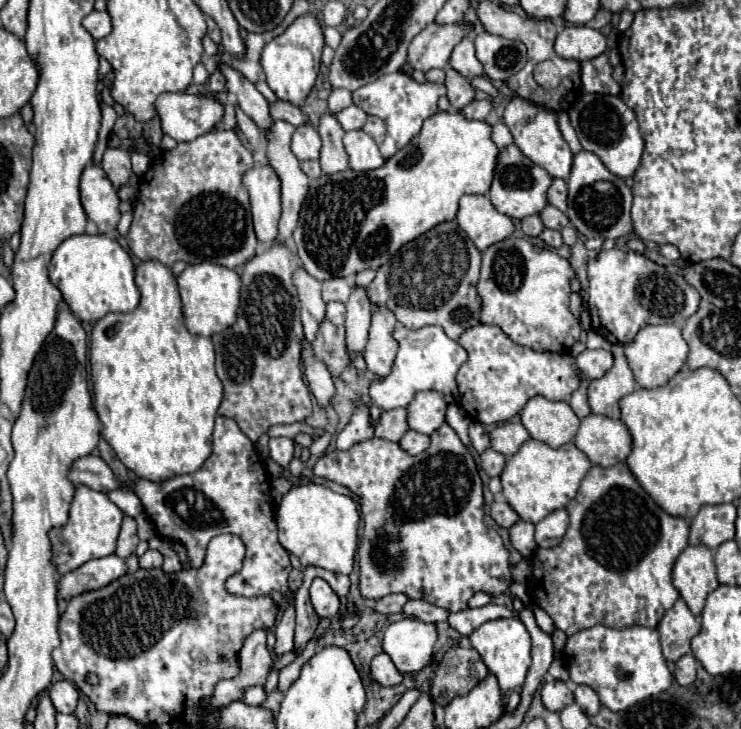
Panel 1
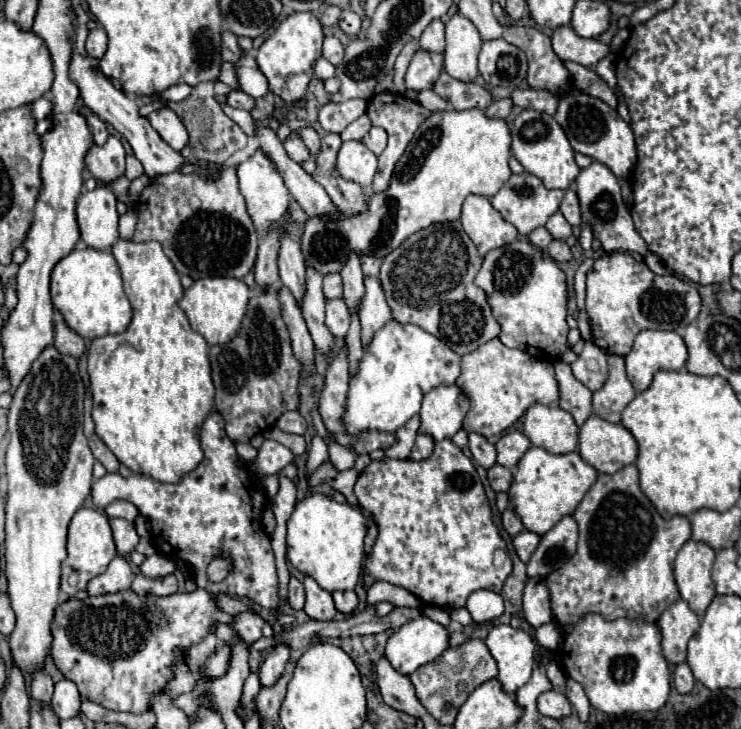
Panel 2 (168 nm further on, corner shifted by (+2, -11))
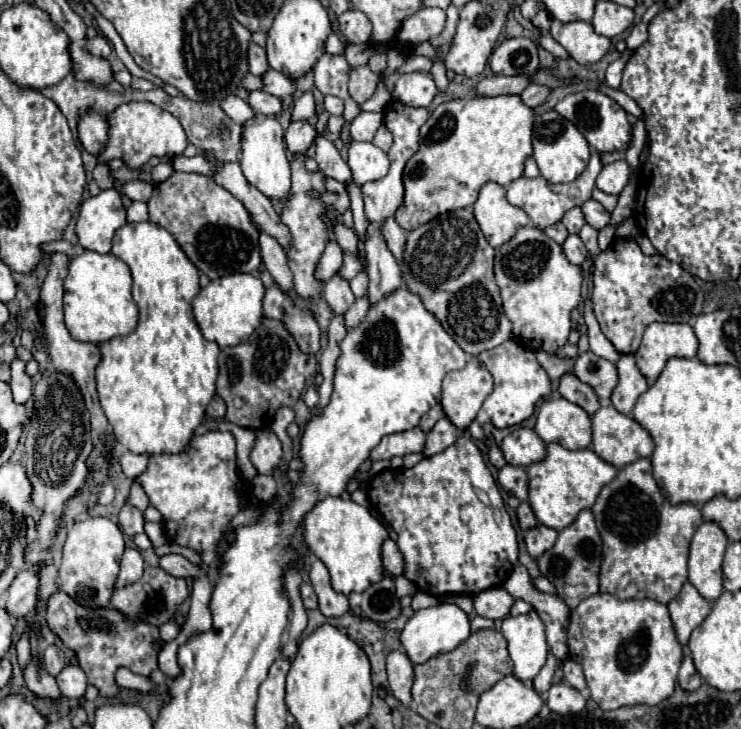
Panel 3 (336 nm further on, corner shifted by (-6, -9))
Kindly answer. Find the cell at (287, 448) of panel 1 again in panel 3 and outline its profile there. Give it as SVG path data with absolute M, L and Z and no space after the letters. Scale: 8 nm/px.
M256 430L256 444L252 448L250 460L258 474L272 474L282 458L282 444L274 432Z

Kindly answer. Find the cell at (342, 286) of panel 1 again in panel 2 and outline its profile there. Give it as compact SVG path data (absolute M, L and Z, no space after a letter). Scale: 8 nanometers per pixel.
M340 274L324 276L324 298L342 298L342 278L340 278Z

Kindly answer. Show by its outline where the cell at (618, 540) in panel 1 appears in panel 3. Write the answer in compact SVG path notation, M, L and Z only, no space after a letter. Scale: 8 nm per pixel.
M640 458L624 466L618 476L602 488L592 506L596 528L602 538L600 594L612 594L620 600L650 598L668 604L678 596L688 580L688 548L702 514L694 504L672 506L652 478L652 464Z

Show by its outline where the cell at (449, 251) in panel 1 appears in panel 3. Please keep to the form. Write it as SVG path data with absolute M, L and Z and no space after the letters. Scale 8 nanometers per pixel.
M462 208L458 212L448 212L408 234L406 250L402 258L402 280L406 288L420 296L424 308L436 316L436 320L442 324L442 328L466 350L468 354L476 356L482 350L490 350L508 338L512 338L512 326L510 320L502 312L502 300L498 286L494 282L492 272L492 260L494 260L494 248L486 242L484 234L480 232L472 208Z

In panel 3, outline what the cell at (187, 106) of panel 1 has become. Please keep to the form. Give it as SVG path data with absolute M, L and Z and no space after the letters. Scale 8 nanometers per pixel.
M150 102L122 104L118 110L110 114L108 124L110 124L110 144L102 154L104 162L110 162L112 158L122 158L130 168L140 168L152 156L170 158L174 154L182 154L188 146L186 132L180 120Z

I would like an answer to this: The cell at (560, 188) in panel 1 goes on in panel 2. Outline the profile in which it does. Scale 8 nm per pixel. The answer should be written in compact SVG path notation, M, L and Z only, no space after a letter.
M568 188L564 202L560 206L560 212L564 214L564 218L572 224L572 226L580 226L582 224L582 212L580 212L580 204L578 204L578 194L574 188Z

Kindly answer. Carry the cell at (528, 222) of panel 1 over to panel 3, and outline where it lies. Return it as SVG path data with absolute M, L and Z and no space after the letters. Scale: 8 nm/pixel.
M556 222L556 224L548 226L548 228L544 230L544 234L546 234L546 236L550 236L550 238L552 238L554 242L558 242L558 244L562 244L562 242L566 240L566 236L568 236L566 228L564 228L560 222Z

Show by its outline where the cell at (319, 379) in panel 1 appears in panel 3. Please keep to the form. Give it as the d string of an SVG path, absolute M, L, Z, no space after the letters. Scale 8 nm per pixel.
M260 234L260 250L262 250L264 266L268 268L268 272L280 286L280 290L284 294L290 294L294 290L294 276L292 276L288 258L286 258L286 252L282 250L282 246L278 246L278 242L274 238L270 238L268 234Z

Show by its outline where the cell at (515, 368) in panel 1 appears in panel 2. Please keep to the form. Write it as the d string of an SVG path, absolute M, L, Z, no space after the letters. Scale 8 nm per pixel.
M498 338L462 356L462 374L458 376L456 384L470 398L470 410L464 418L464 430L482 434L486 438L502 434L520 416L524 416L524 412L532 404L554 404L560 398L552 364L532 358L528 352L508 348Z

